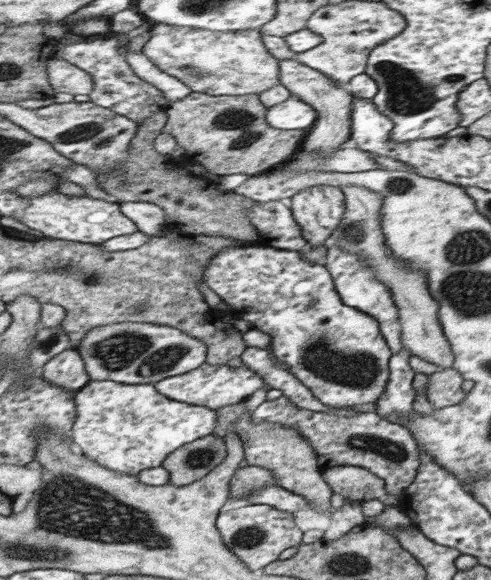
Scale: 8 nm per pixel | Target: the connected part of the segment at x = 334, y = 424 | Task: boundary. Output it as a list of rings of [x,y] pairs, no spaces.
[[[287,396],[262,402],[251,413],[253,422],[277,422],[295,427],[315,449],[317,466],[321,470],[333,466],[359,466],[384,479],[391,496],[401,496],[412,486],[420,470],[419,441],[412,431],[399,423],[383,421],[377,413],[359,412],[355,415],[327,414],[297,408]]]

